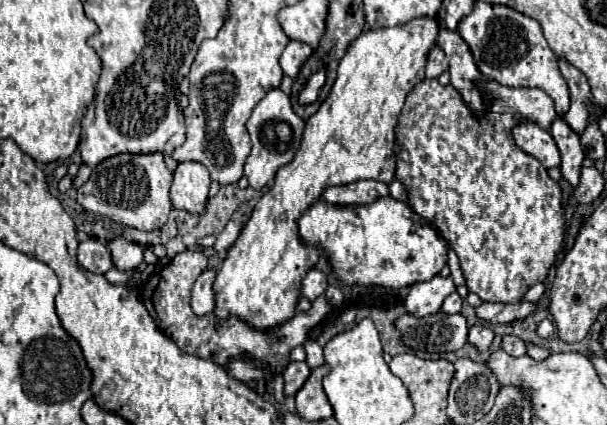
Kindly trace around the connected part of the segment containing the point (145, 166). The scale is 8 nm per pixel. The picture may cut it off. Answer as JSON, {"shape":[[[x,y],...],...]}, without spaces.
{"shape":[[[161,153],[153,155],[115,155],[105,161],[101,161],[89,181],[77,189],[77,203],[83,205],[87,211],[107,215],[115,223],[135,227],[139,231],[155,231],[161,229],[171,211],[171,199],[169,199],[169,187],[171,187],[171,171],[163,163]]]}

